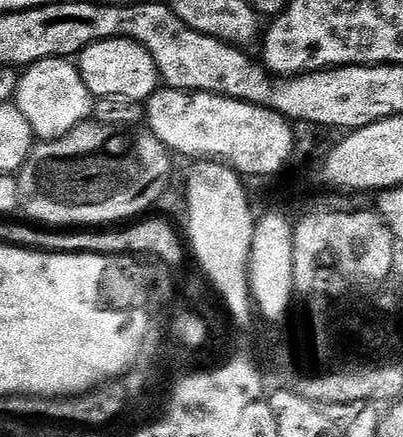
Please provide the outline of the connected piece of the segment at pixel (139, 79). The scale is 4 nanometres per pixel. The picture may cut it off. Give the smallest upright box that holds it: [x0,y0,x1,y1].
[77,40,161,101]

